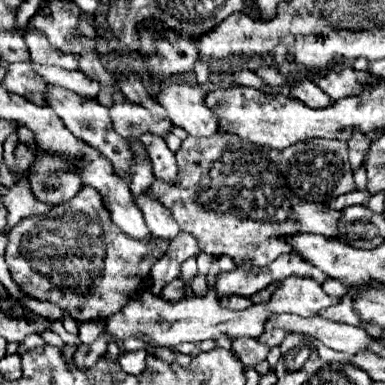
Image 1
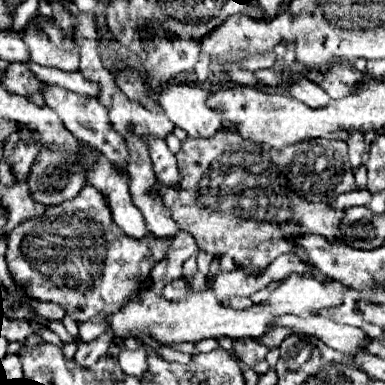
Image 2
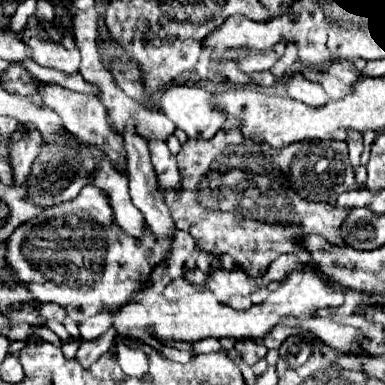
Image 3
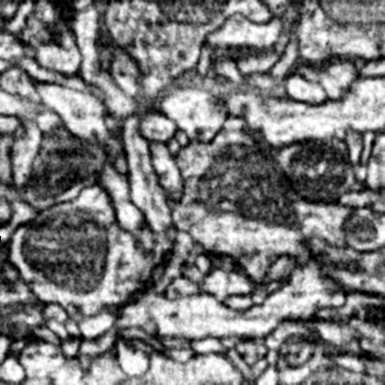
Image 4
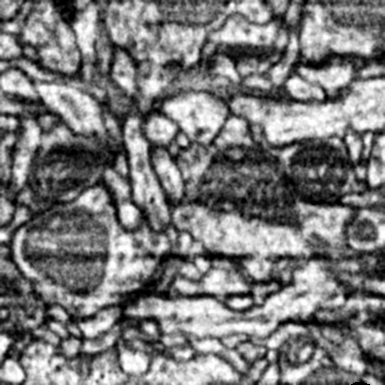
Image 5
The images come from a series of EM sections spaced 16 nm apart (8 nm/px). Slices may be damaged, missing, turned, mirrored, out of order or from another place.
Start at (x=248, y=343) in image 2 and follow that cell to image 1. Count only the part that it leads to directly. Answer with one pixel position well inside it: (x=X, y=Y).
(x=252, y=352)

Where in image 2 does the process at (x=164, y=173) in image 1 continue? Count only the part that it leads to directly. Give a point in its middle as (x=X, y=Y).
(x=166, y=169)

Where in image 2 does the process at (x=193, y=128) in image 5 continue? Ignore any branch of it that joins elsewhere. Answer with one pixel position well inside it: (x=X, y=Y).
(x=186, y=106)

